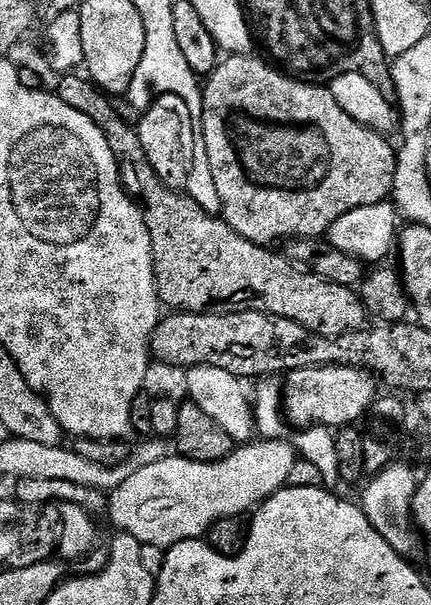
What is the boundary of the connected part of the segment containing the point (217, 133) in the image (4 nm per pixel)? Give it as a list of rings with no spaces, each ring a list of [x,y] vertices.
[[[232,54],[224,57],[216,66],[214,72],[206,75],[203,86],[203,117],[201,119],[201,140],[213,172],[213,180],[217,183],[217,193],[221,196],[224,222],[230,224],[233,232],[245,236],[245,240],[255,242],[258,246],[270,247],[271,242],[282,243],[292,238],[319,238],[326,235],[327,229],[337,221],[345,212],[353,208],[361,208],[369,204],[386,202],[391,198],[393,180],[397,172],[397,150],[386,142],[384,135],[378,130],[371,130],[362,126],[337,100],[333,100],[330,89],[326,85],[313,82],[300,82],[298,78],[276,68],[270,61],[262,62],[251,54]]]

